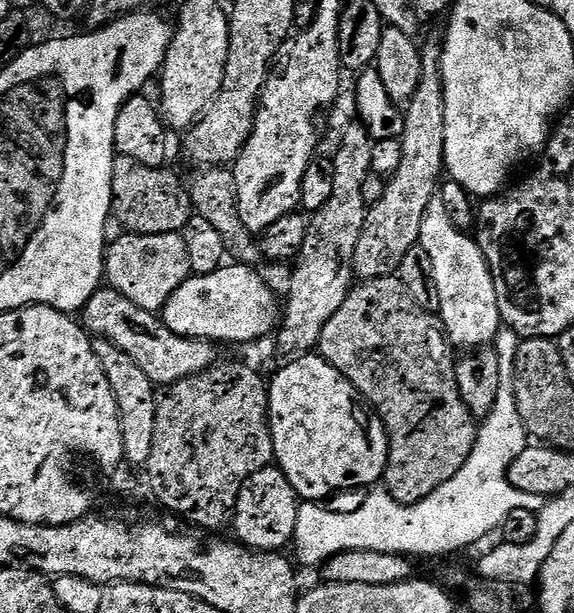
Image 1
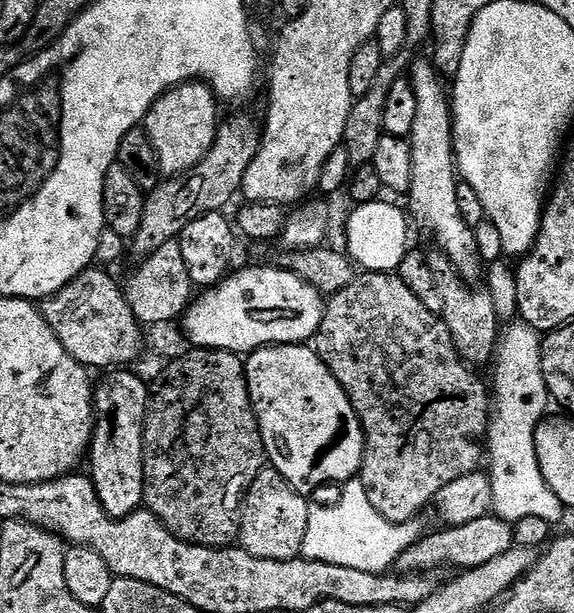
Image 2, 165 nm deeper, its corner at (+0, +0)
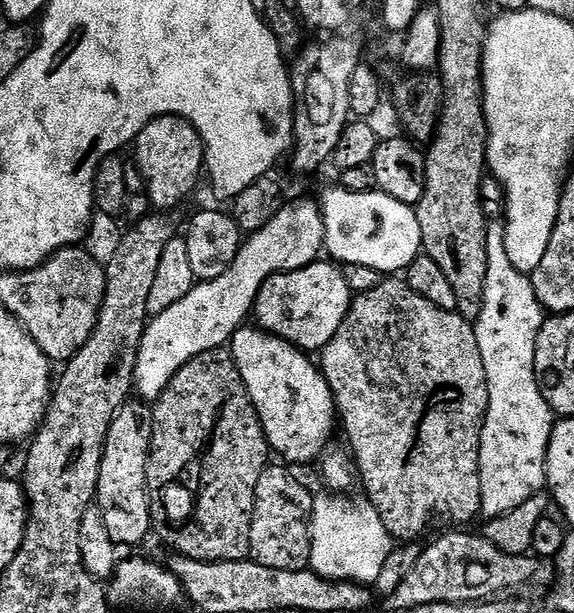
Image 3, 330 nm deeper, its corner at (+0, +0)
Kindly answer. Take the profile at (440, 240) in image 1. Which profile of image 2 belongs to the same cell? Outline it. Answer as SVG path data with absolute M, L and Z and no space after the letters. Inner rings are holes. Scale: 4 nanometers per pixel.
M413 59L410 79L414 86L414 98L418 98L418 118L414 118L414 130L410 137L413 152L413 176L410 197L412 208L420 220L436 235L436 244L460 266L463 277L472 275L482 268L480 248L472 227L462 222L458 210L458 169L456 154L452 150L452 105L449 93L442 88L442 78L431 59Z

